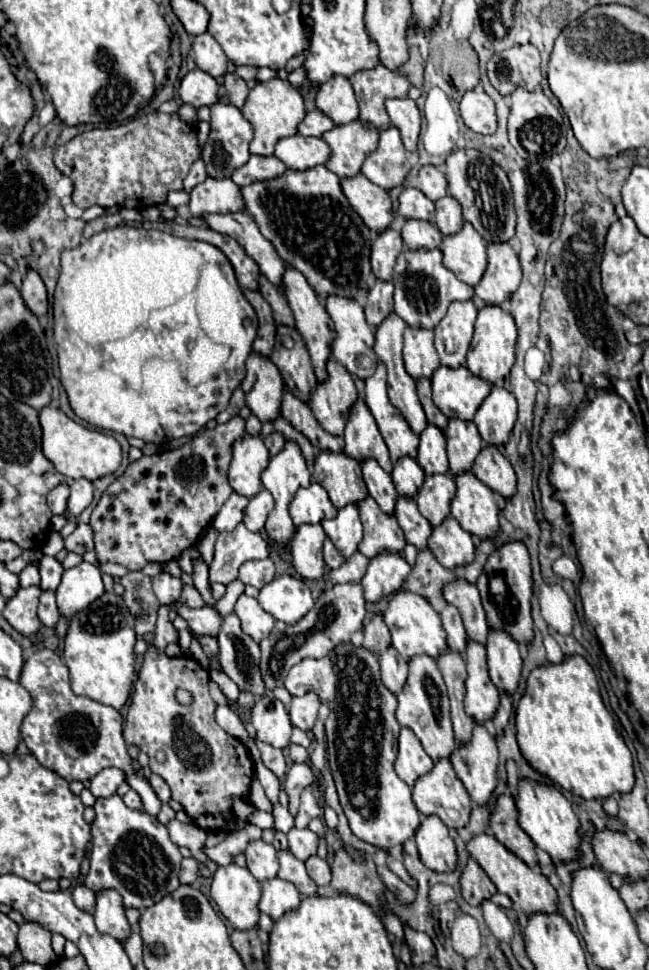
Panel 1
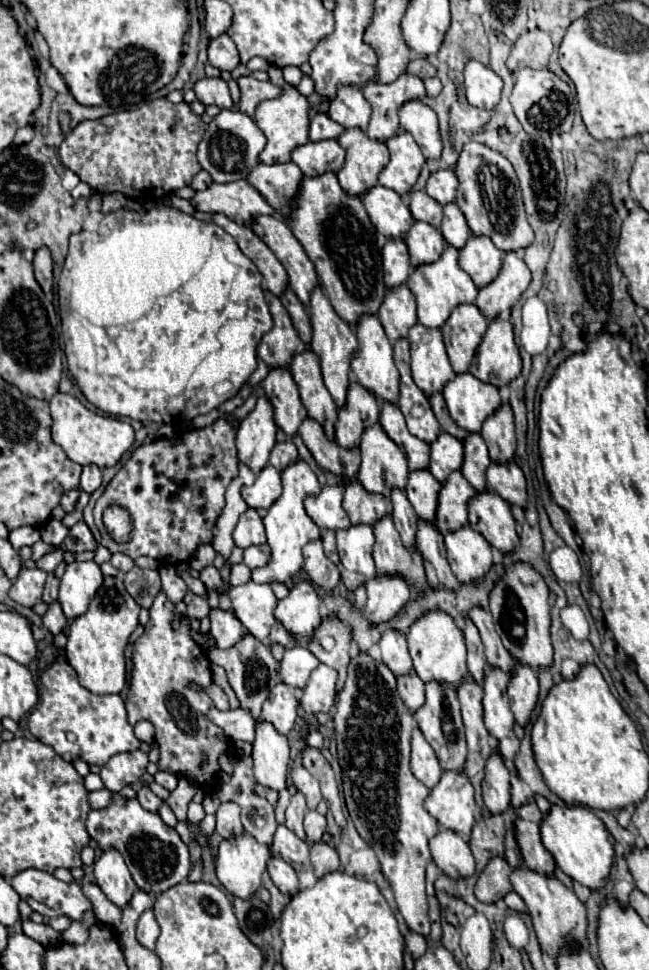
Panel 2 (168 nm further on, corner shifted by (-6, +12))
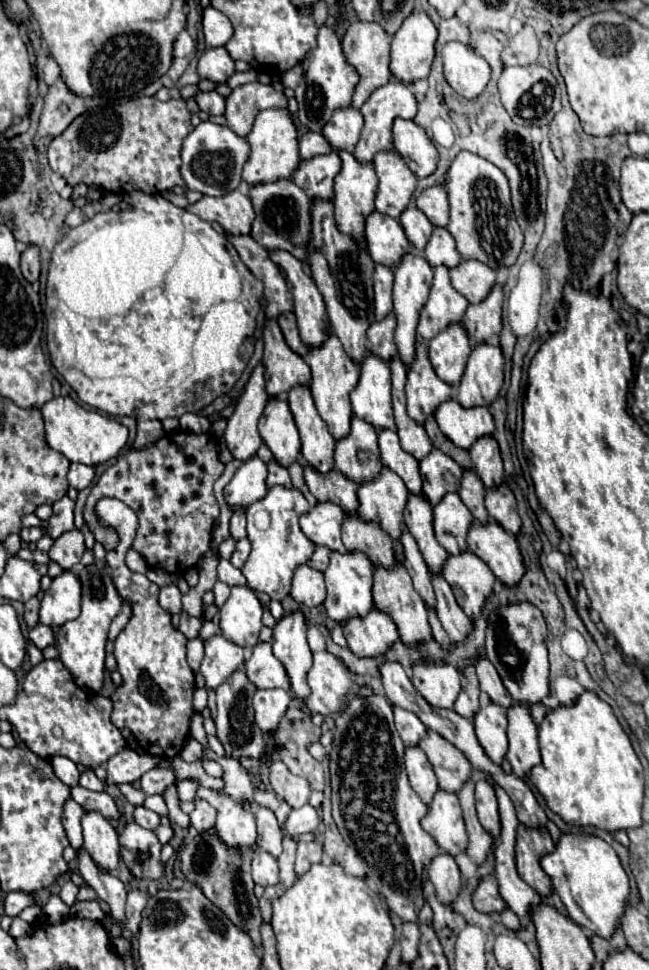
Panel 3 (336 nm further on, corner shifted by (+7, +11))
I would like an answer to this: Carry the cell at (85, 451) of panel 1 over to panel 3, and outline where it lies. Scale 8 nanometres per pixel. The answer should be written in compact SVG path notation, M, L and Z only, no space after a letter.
M53 397L49 403L41 407L41 415L45 421L47 443L51 449L63 453L71 463L99 465L113 459L127 443L129 431L119 421L99 415L97 411L89 411L77 405L71 397Z

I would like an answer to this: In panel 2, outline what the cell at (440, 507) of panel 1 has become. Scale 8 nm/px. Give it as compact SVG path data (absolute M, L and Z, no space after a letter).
M454 470L450 478L442 484L438 492L438 508L436 508L436 526L442 534L456 530L468 522L466 502L476 494L476 490L466 482L466 478Z

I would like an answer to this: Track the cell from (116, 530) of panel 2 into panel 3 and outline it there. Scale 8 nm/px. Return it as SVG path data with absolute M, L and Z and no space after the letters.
M101 499L97 503L97 515L101 523L119 533L119 545L113 551L107 551L105 561L111 569L117 593L131 607L131 617L115 639L117 671L123 677L123 685L111 697L111 721L119 729L131 729L143 751L173 759L183 749L183 741L189 737L189 723L195 713L195 675L187 663L187 639L181 631L173 629L171 615L159 607L159 587L143 573L133 573L125 565L125 553L131 549L137 533L135 511L119 499Z

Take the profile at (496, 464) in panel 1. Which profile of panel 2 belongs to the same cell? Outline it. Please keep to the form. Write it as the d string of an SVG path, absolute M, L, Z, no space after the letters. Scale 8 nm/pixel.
M514 460L506 464L492 462L486 470L486 484L490 490L498 492L508 504L526 506L526 478Z

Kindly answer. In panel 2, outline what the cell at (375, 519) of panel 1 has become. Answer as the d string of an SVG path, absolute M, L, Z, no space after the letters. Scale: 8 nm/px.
M386 514L374 522L374 562L380 574L402 574L412 588L422 592L426 586L422 554L416 548L406 548L394 530L392 516Z

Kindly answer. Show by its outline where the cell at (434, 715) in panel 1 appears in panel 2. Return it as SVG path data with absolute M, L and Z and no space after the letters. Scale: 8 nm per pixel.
M426 682L424 688L426 688L426 702L414 712L414 720L418 722L418 728L422 730L424 738L434 748L440 766L444 770L462 770L466 760L466 740L456 690L448 682Z

